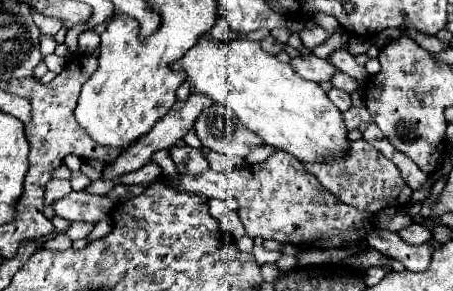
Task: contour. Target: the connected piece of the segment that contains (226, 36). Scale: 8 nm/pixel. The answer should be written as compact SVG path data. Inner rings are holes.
M223 16L217 18L217 24L215 24L209 32L211 32L211 36L219 38L221 42L231 42L231 40L235 40L235 34L229 30L229 24L227 24L227 20L225 20Z

